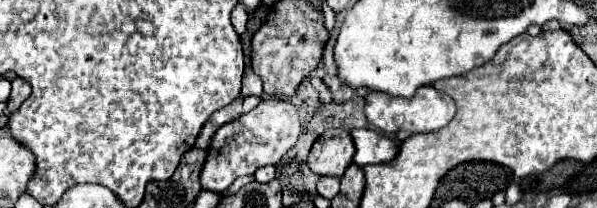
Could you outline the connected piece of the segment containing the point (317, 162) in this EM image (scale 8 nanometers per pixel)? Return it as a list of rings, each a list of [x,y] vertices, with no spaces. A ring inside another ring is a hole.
[[[327,129],[311,147],[309,167],[317,175],[341,177],[353,163],[355,145],[345,129]]]

